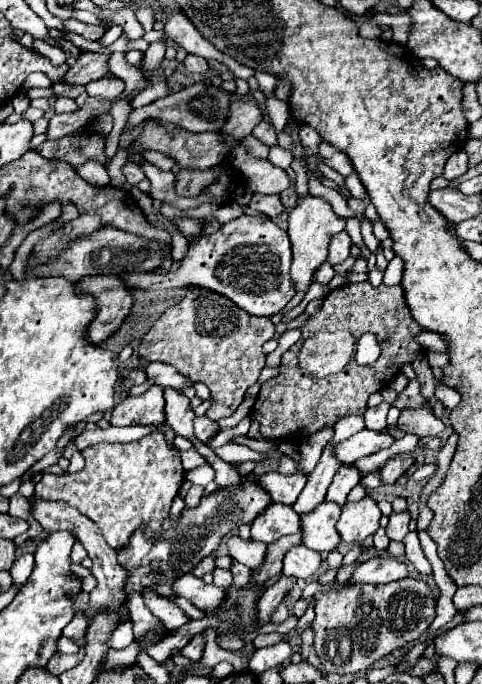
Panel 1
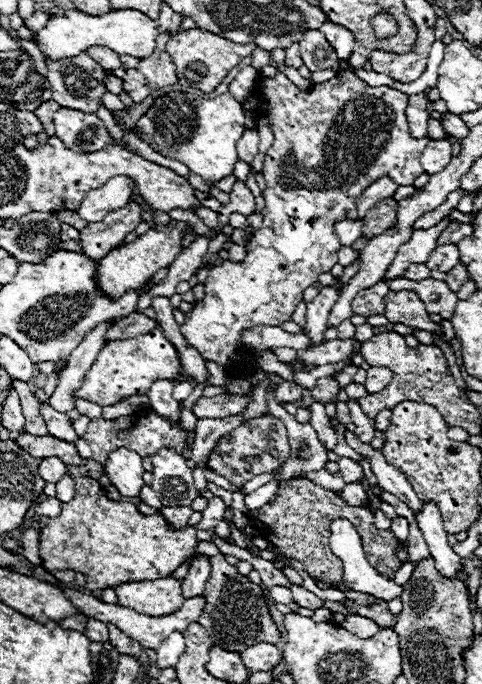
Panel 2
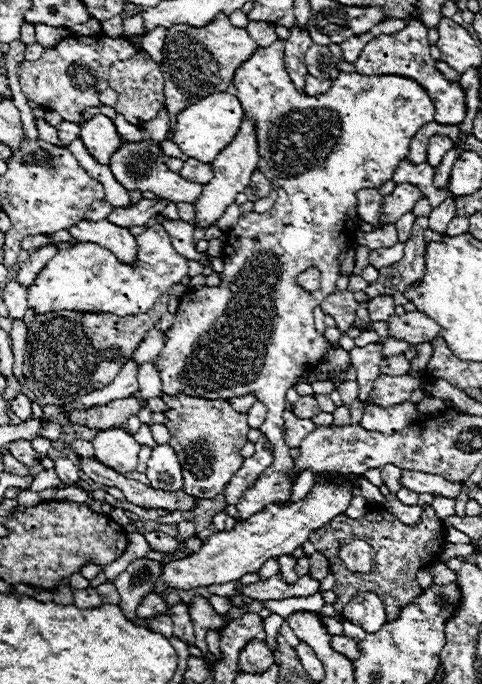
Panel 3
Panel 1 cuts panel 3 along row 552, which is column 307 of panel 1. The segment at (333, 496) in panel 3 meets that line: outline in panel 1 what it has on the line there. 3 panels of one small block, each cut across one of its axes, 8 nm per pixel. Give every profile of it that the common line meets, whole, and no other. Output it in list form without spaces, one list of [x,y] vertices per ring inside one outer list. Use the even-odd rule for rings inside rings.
[[[304,196],[304,198],[298,198],[298,204],[296,208],[288,214],[288,236],[290,236],[290,242],[292,242],[292,252],[294,252],[294,258],[292,258],[292,280],[296,284],[296,290],[302,290],[302,292],[308,292],[310,284],[314,282],[312,276],[316,272],[316,268],[326,260],[328,256],[328,244],[330,244],[330,238],[344,230],[346,226],[346,220],[336,216],[332,206],[322,200],[322,198],[316,198],[316,196]]]

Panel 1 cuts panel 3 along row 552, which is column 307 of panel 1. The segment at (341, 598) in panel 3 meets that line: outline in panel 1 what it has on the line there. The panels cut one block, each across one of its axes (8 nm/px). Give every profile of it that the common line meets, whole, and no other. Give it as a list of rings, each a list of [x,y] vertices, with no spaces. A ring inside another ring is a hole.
[[[366,280],[360,284],[344,284],[340,288],[334,288],[324,298],[320,312],[310,316],[310,320],[300,330],[302,338],[288,352],[282,354],[280,376],[262,384],[256,404],[250,412],[250,420],[256,420],[260,424],[260,432],[266,438],[296,446],[304,444],[308,436],[312,436],[316,430],[324,426],[334,426],[336,420],[344,416],[364,414],[368,396],[386,388],[390,380],[400,372],[400,366],[404,362],[412,362],[414,356],[424,352],[422,346],[414,340],[414,336],[420,334],[422,328],[410,316],[410,308],[406,306],[402,286],[390,288],[380,284],[378,288],[372,288],[372,284]],[[320,330],[350,330],[354,338],[362,336],[364,332],[370,332],[376,336],[382,348],[382,356],[368,366],[348,364],[342,372],[324,380],[308,376],[298,366],[298,352],[304,340]]]

